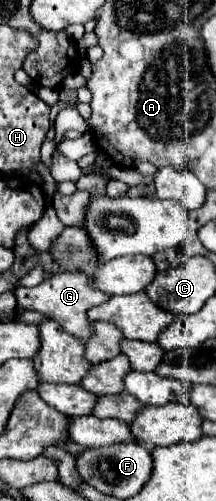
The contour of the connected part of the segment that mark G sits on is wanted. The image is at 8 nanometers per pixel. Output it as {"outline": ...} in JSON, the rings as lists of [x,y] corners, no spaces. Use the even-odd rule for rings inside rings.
{"outline":[[[60,272],[60,274],[54,274],[46,280],[42,280],[34,288],[18,286],[16,288],[16,300],[18,300],[18,306],[22,306],[24,310],[42,312],[48,318],[56,320],[66,332],[78,336],[80,340],[88,340],[94,334],[94,328],[92,328],[86,312],[90,308],[100,306],[106,300],[110,300],[110,294],[94,288],[94,280],[90,280],[90,276],[86,276],[86,272]]]}

